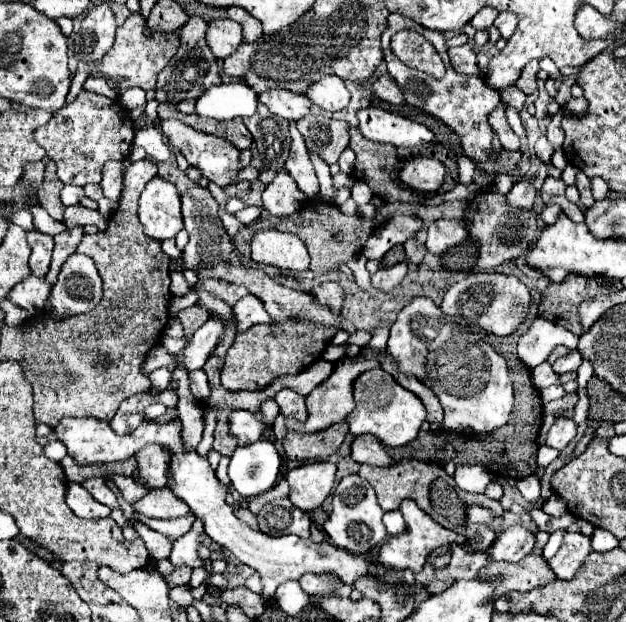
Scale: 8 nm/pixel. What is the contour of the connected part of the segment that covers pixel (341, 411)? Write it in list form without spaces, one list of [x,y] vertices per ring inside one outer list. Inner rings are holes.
[[[387,326],[377,328],[375,334],[373,334],[373,338],[371,338],[371,342],[369,342],[369,344],[371,344],[369,350],[361,350],[361,354],[359,354],[359,356],[363,356],[361,362],[355,362],[355,358],[345,358],[345,362],[343,362],[343,364],[337,364],[335,370],[333,370],[333,374],[331,374],[323,384],[319,384],[319,388],[315,388],[315,390],[305,398],[307,414],[309,414],[309,416],[307,416],[307,422],[301,424],[301,430],[303,430],[303,432],[311,432],[311,434],[313,434],[313,432],[321,432],[323,428],[329,428],[331,424],[343,422],[345,416],[347,416],[349,412],[353,412],[353,408],[355,408],[355,402],[353,402],[353,382],[355,382],[355,378],[357,378],[361,372],[379,366],[377,354],[385,350],[387,338],[389,338],[389,328],[387,328]]]

